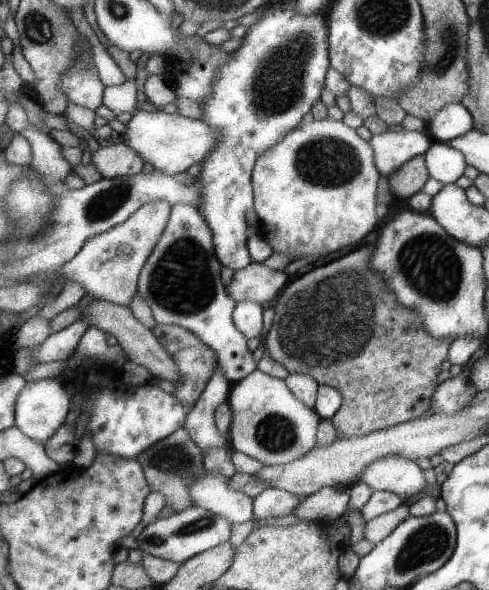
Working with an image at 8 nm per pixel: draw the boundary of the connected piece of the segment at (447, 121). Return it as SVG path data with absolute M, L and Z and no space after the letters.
M460 102L446 104L440 112L434 114L424 131L433 141L446 143L470 130L473 130L473 117Z

